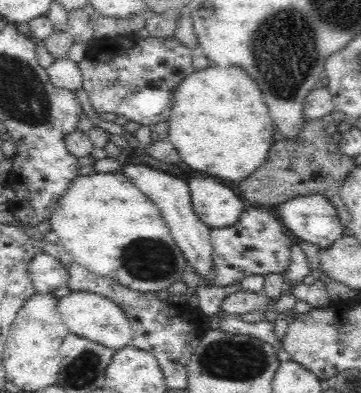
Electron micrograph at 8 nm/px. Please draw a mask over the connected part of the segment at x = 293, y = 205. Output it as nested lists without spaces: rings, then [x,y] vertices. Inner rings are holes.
[[[319,194],[290,199],[274,210],[296,243],[311,243],[319,253],[343,237],[344,227],[336,209]]]

